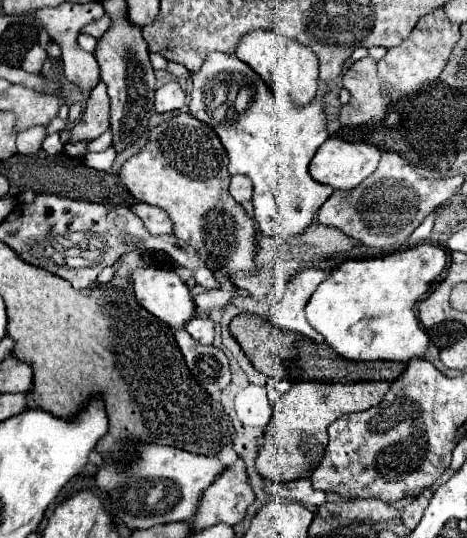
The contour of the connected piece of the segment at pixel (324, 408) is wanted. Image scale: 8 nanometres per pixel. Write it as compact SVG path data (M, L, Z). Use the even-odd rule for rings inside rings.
M301 381L295 383L273 407L271 421L267 425L267 443L257 457L257 473L273 483L287 483L301 477L309 477L321 461L327 447L327 427L331 421L345 413L365 411L379 405L389 391L387 381L363 381L363 383L319 383Z

